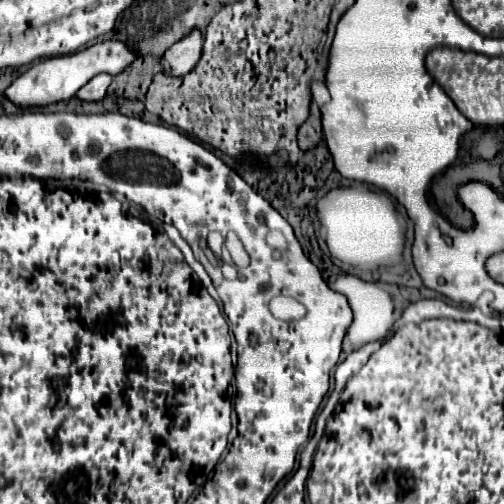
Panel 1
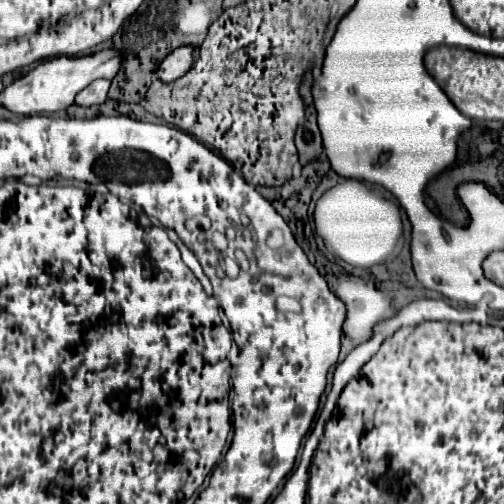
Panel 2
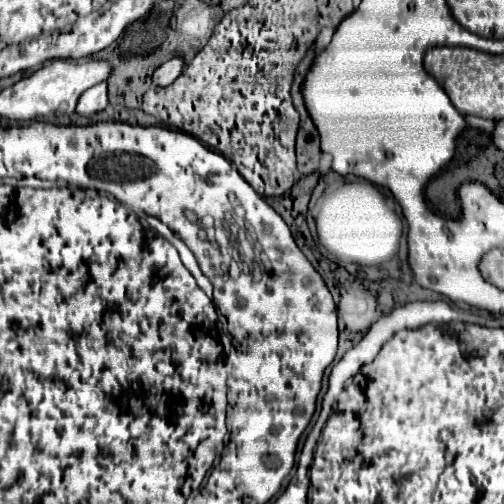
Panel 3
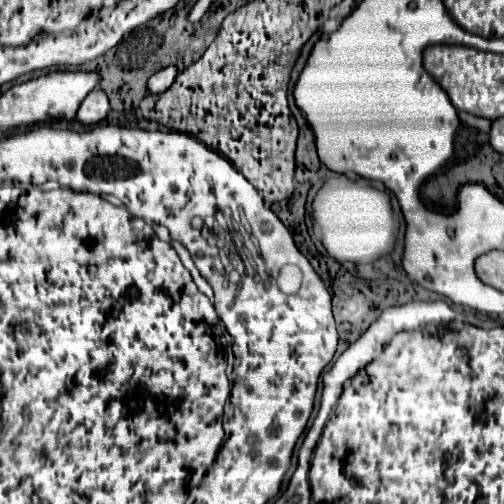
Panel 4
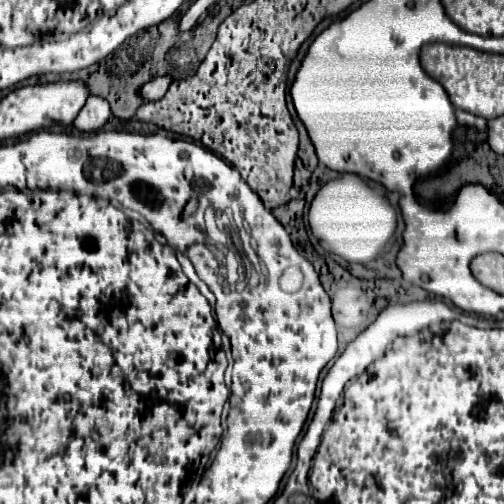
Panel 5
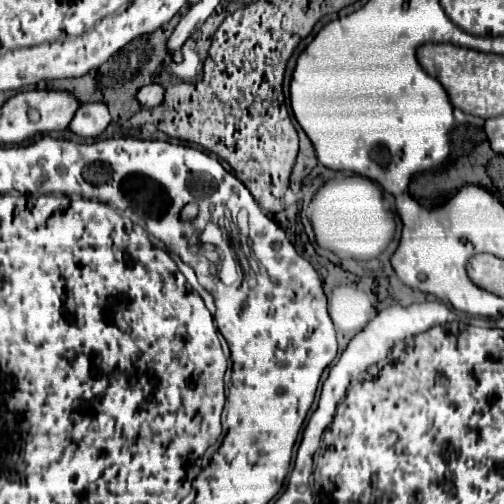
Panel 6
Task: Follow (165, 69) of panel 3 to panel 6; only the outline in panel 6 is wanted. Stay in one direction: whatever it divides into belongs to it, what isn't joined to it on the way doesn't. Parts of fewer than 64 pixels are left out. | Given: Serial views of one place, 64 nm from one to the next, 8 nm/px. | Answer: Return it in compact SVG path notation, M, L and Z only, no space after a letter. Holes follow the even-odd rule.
M150 84L150 86L142 86L136 94L136 98L140 100L142 106L158 106L164 98L164 86L162 84Z

